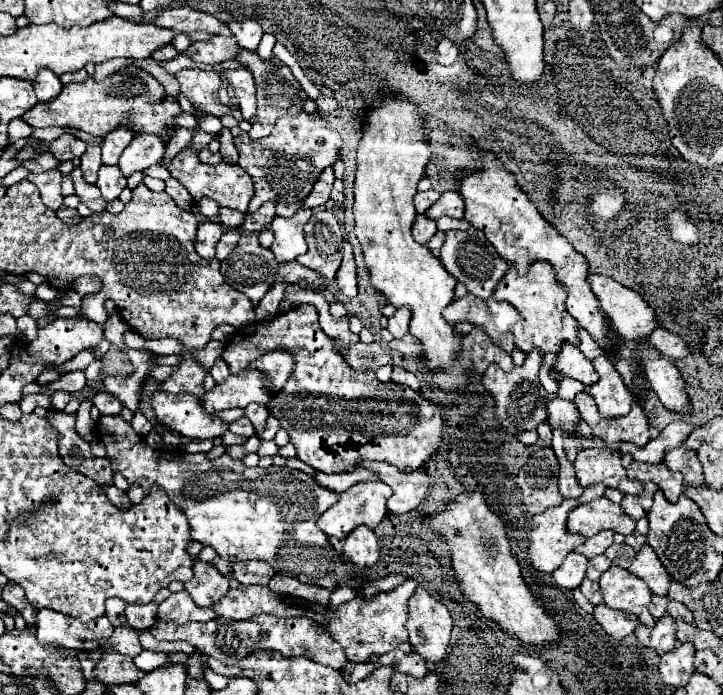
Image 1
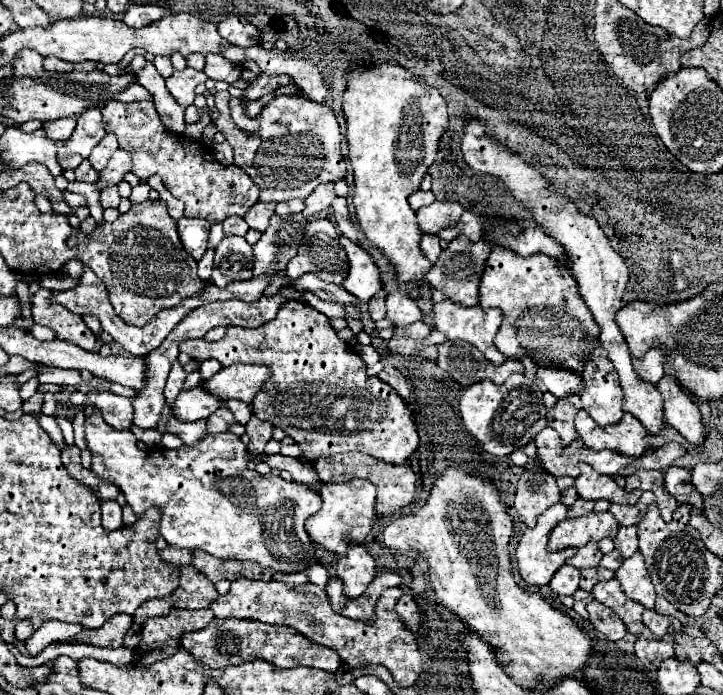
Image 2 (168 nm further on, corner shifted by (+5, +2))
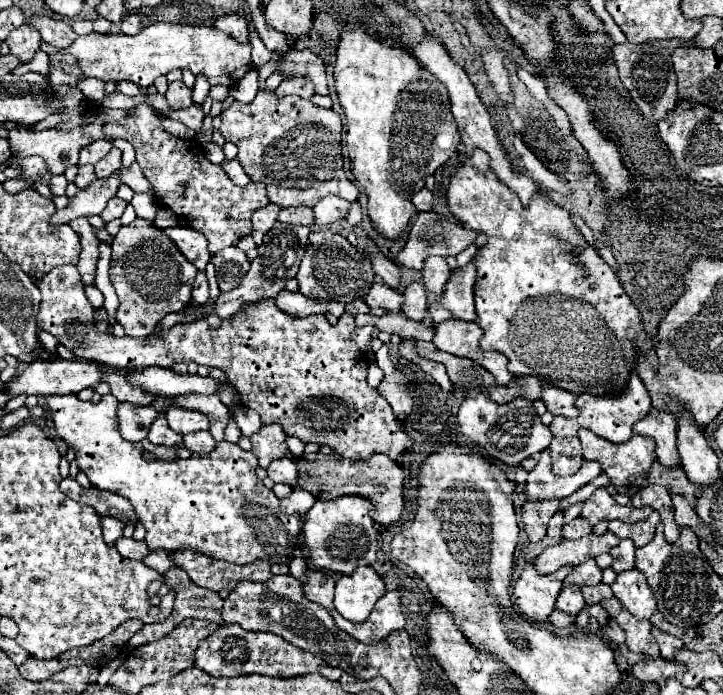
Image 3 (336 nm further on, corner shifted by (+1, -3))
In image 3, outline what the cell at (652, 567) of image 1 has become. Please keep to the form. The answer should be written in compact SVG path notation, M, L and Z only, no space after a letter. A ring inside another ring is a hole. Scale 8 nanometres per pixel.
M636 568L628 572L620 572L610 588L614 596L620 600L620 604L634 616L648 620L656 612L654 592L652 588L648 588L644 574L636 572Z

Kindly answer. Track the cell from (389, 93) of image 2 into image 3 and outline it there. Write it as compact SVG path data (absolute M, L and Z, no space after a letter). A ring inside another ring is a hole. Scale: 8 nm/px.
M344 28L336 46L334 88L346 114L346 144L352 160L352 174L368 196L368 214L376 230L386 238L398 238L416 214L410 202L414 192L424 188L426 176L434 174L450 156L456 154L460 134L450 112L444 84L432 76L408 50L390 46L360 28Z

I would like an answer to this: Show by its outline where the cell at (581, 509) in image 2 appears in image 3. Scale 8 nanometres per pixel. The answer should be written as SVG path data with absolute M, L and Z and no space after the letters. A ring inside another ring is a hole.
M578 516L578 518L574 518L570 524L566 524L566 526L562 528L562 532L564 532L564 538L578 540L578 538L582 538L584 534L586 534L586 536L592 534L592 526L588 524L588 520L580 520L580 516Z

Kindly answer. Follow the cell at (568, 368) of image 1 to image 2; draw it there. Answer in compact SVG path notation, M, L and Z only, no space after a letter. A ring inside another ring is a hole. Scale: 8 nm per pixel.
M540 367L536 377L556 397L568 397L582 391L582 375L578 371L560 371L554 367Z

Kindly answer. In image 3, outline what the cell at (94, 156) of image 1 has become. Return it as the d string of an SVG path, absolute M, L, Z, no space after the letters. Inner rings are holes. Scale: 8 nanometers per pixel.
M78 166L78 176L76 176L76 180L74 180L74 184L78 186L78 188L86 188L92 180L94 180L96 176L94 176L94 166Z

